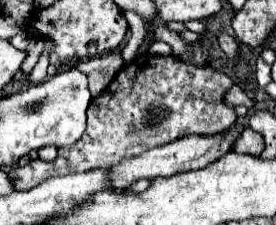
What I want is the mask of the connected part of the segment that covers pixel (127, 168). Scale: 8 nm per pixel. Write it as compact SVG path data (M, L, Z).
M233 125L231 129L217 133L217 135L209 135L209 137L183 137L181 141L173 141L169 145L161 145L157 149L149 149L145 153L139 153L137 157L129 157L125 161L119 161L117 165L113 165L109 169L109 187L113 189L127 189L131 183L139 181L139 179L155 179L159 175L173 175L173 173L181 173L181 171L189 171L189 169L201 169L207 163L217 161L219 157L223 157L225 153L231 151L233 141L237 139L237 135L243 131L245 127L241 125Z

